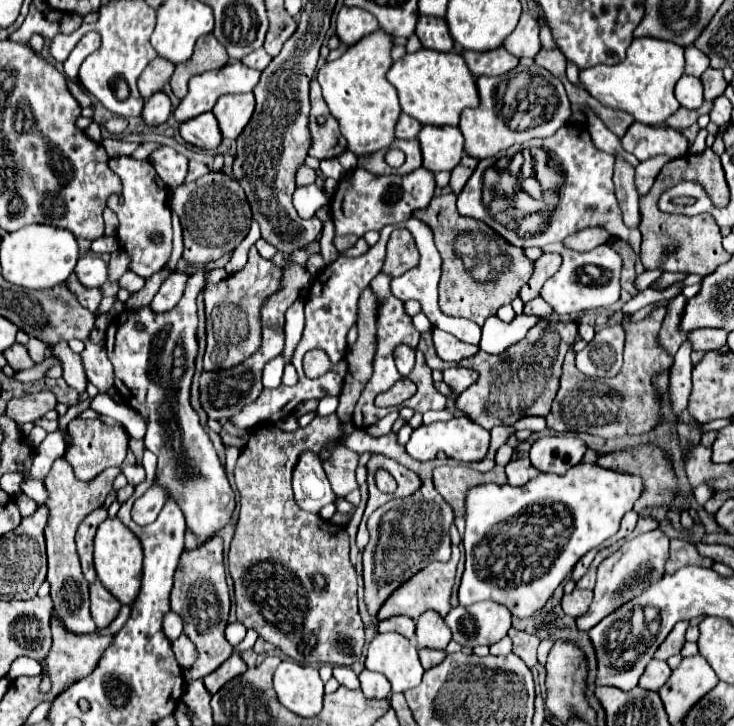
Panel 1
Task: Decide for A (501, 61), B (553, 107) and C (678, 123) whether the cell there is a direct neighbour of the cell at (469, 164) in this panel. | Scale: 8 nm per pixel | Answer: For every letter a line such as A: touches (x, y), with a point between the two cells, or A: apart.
A: apart
B: touches (472, 156)
C: apart

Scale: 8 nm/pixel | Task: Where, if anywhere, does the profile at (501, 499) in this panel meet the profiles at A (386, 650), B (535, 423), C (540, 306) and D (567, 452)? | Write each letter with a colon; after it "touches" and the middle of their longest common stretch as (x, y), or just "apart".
A: apart
B: apart
C: apart
D: touches (564, 473)

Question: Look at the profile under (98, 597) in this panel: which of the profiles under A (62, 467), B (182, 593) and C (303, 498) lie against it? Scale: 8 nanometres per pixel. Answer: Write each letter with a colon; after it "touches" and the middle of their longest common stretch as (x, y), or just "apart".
A: touches (89, 608)
B: apart
C: apart

